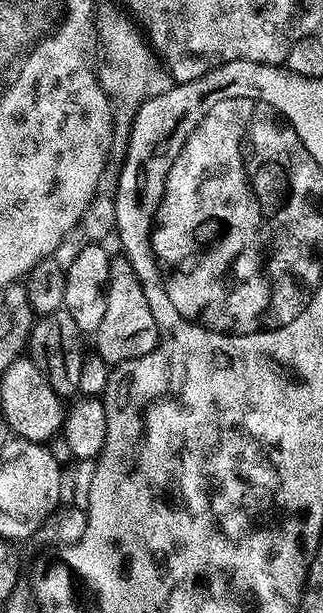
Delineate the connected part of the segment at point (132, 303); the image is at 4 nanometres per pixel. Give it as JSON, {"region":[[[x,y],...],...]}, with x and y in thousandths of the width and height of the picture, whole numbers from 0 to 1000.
{"region":[[[347,423],[347,437],[328,471],[328,511],[316,515],[316,530],[291,542],[297,553],[294,577],[319,592],[362,595],[433,586],[474,573],[495,560],[495,538],[464,511],[464,494],[393,423]]]}

